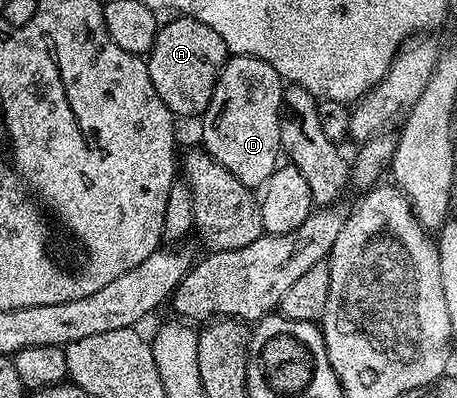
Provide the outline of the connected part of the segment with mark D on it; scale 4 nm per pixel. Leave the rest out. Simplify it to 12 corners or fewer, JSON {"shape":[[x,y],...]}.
{"shape":[[231,55],[201,147],[258,190],[280,166],[284,81]]}

